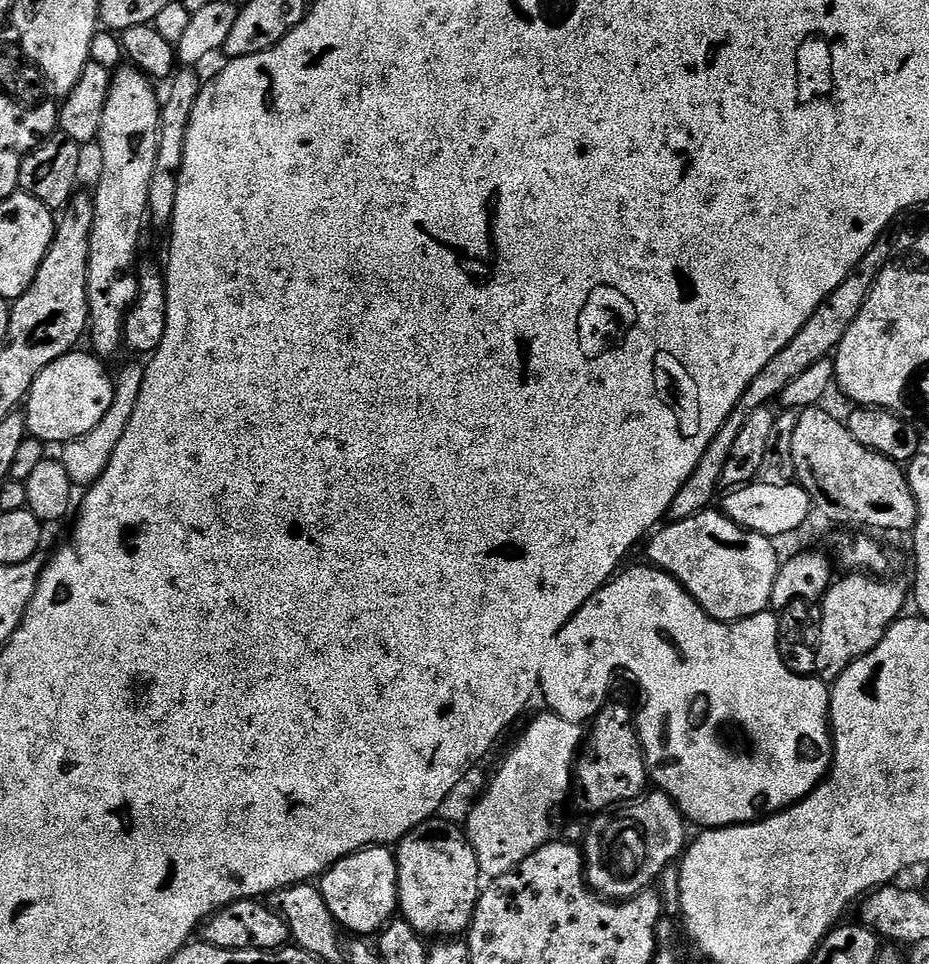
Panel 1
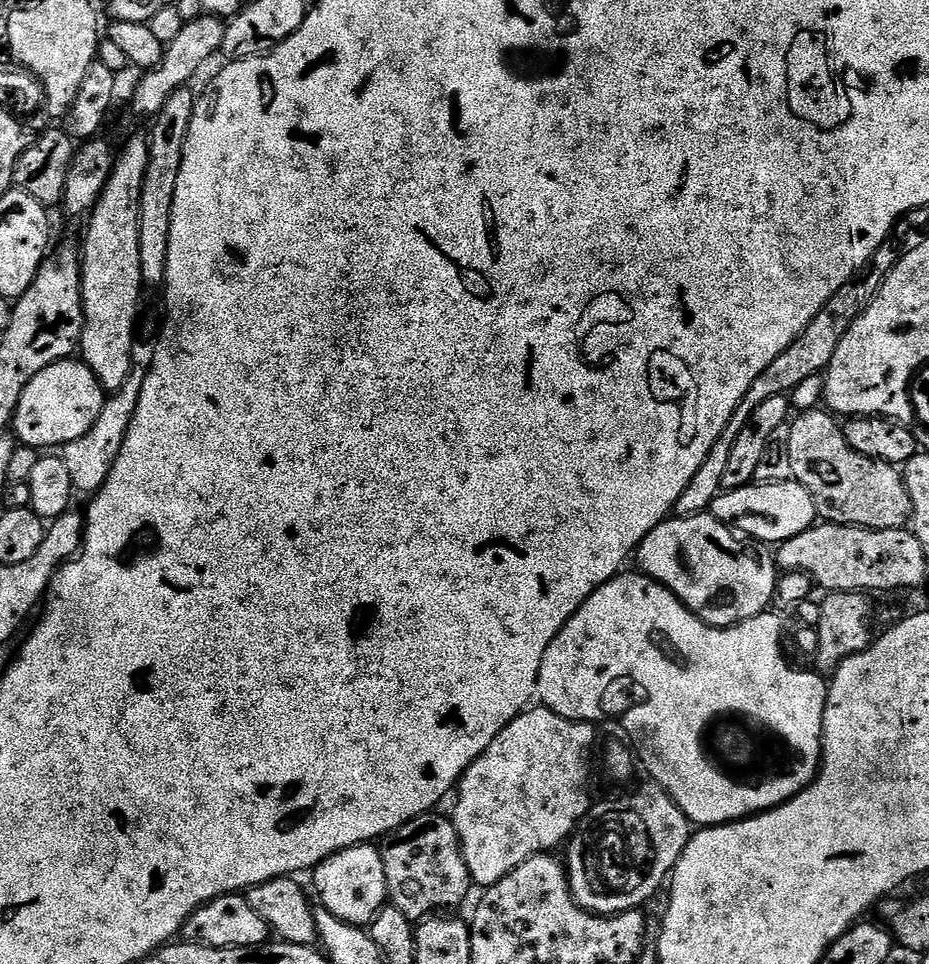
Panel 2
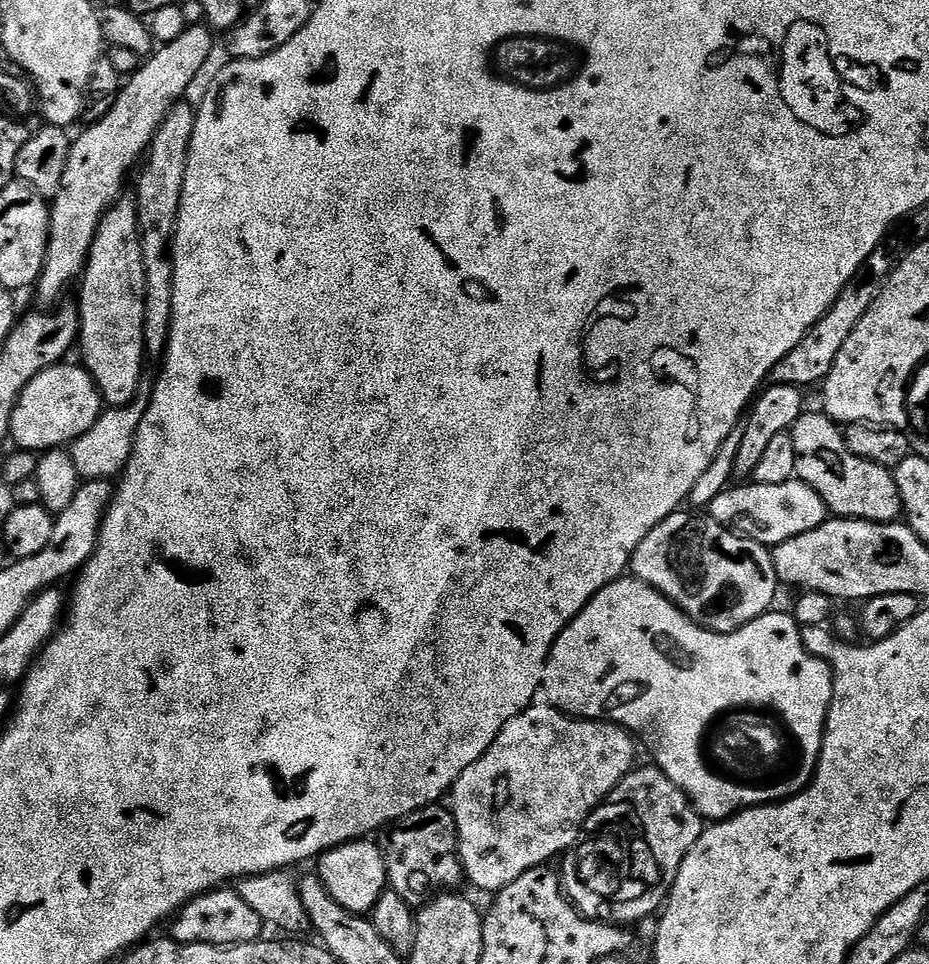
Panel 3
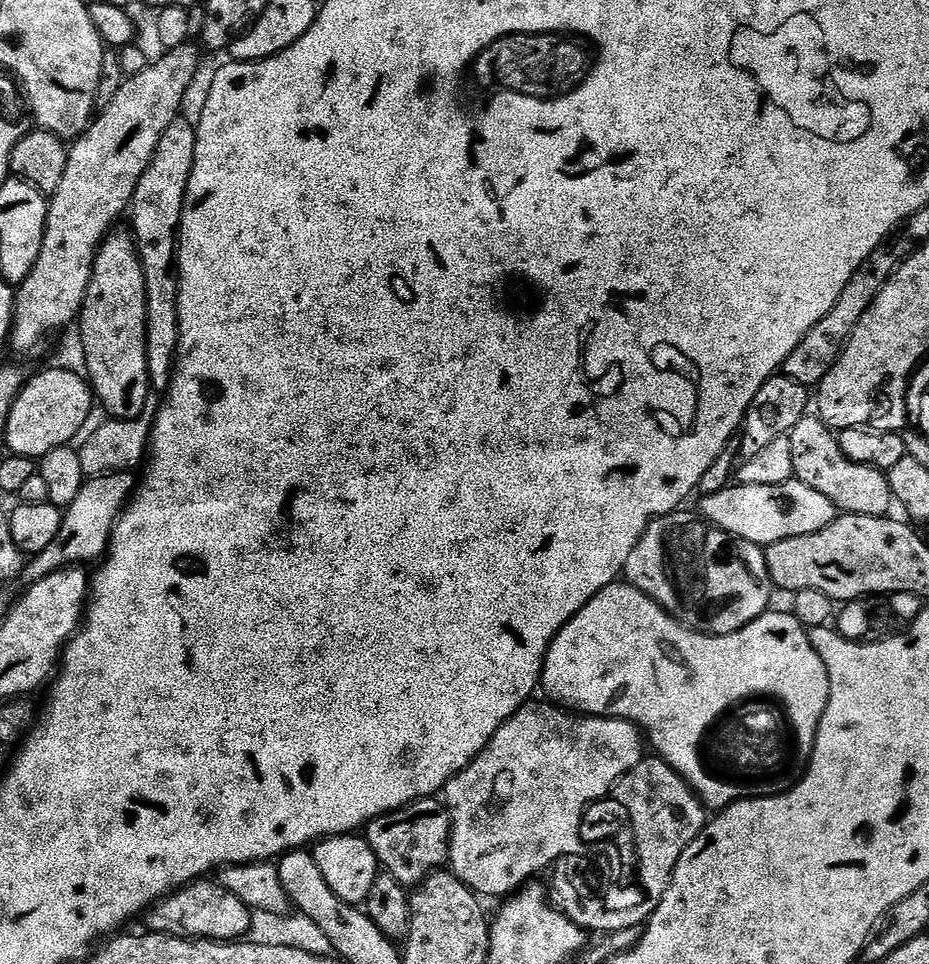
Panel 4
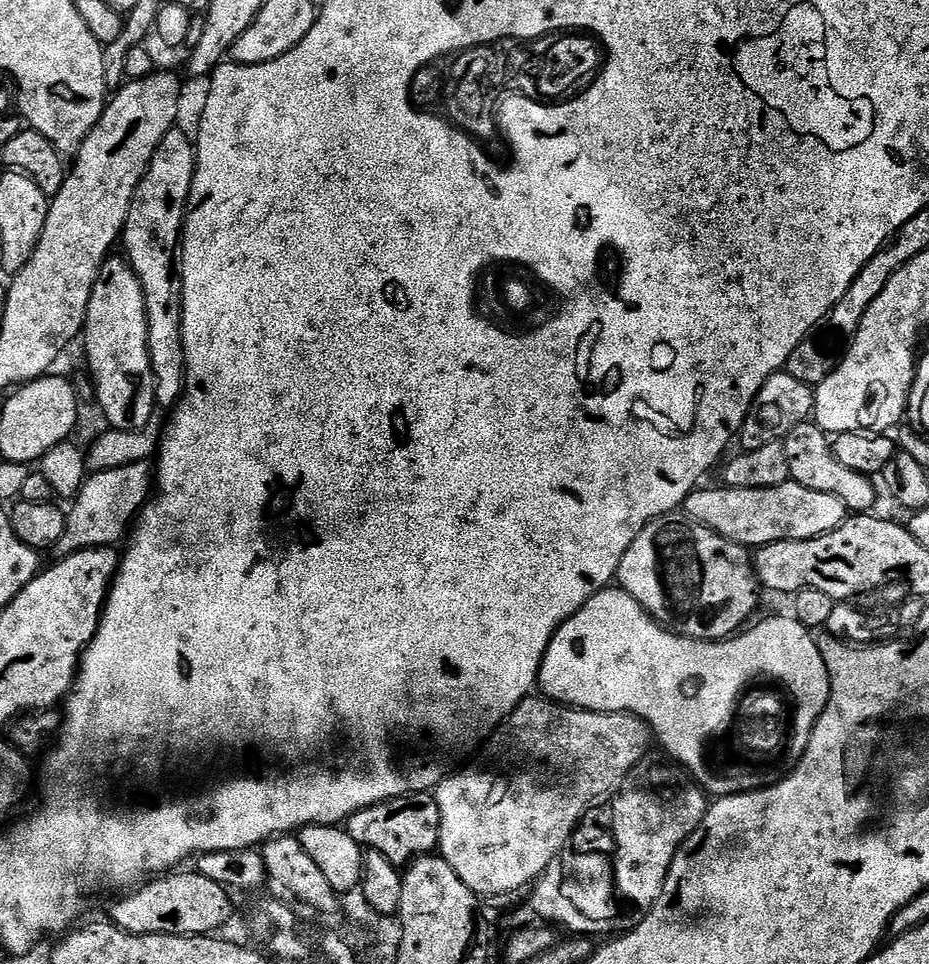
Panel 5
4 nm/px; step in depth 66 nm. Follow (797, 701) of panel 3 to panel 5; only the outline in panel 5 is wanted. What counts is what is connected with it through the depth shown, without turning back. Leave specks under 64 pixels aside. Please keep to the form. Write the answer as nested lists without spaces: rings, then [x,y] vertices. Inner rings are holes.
[[[609,586],[609,587],[607,587],[607,588],[603,588],[603,589],[602,589],[602,591],[600,591],[600,592],[599,592],[599,593],[598,593],[598,594],[594,594],[594,595],[593,595],[593,596],[591,596],[591,598],[590,598],[590,599],[588,599],[588,600],[587,600],[587,601],[586,601],[586,603],[584,603],[584,605],[583,605],[583,606],[582,606],[582,610],[578,610],[578,611],[577,611],[577,612],[576,612],[576,613],[574,613],[574,615],[572,615],[572,617],[571,617],[571,618],[569,618],[569,620],[567,620],[567,622],[565,622],[565,624],[564,624],[564,625],[562,625],[562,627],[561,627],[561,628],[559,628],[559,629],[558,629],[558,630],[557,630],[557,631],[556,631],[556,632],[555,632],[555,633],[554,633],[554,635],[552,635],[552,641],[551,641],[551,642],[550,642],[550,646],[549,646],[549,647],[548,647],[548,649],[547,649],[547,650],[546,650],[546,654],[545,654],[545,655],[544,655],[544,661],[543,661],[543,662],[542,662],[542,666],[541,666],[541,667],[540,667],[540,678],[539,678],[539,681],[538,681],[538,688],[539,688],[539,691],[540,691],[540,692],[541,692],[541,693],[543,693],[543,695],[544,695],[544,696],[545,696],[545,697],[547,697],[547,699],[550,699],[550,700],[554,700],[554,701],[556,701],[556,703],[558,703],[558,704],[566,704],[566,705],[568,705],[568,707],[570,707],[570,708],[584,708],[584,709],[586,709],[586,711],[588,711],[588,712],[629,712],[629,714],[631,714],[631,715],[632,715],[632,716],[637,716],[637,717],[638,717],[638,719],[640,719],[640,720],[643,720],[643,721],[644,721],[644,723],[645,723],[645,724],[647,724],[647,725],[648,725],[648,727],[649,727],[649,729],[650,729],[650,731],[651,731],[651,733],[652,733],[652,735],[653,735],[653,737],[655,737],[655,739],[656,739],[656,740],[657,740],[657,741],[658,741],[658,744],[659,744],[659,740],[660,740],[660,744],[661,744],[661,746],[662,746],[662,747],[664,747],[664,748],[665,748],[665,750],[666,750],[666,751],[668,751],[668,752],[665,752],[665,753],[667,753],[667,755],[668,755],[668,756],[669,756],[669,757],[671,757],[671,759],[672,759],[672,760],[674,760],[674,761],[675,761],[675,762],[676,762],[676,764],[678,764],[678,765],[679,765],[679,766],[680,766],[680,768],[682,768],[682,769],[685,769],[685,770],[686,770],[686,771],[687,771],[687,773],[688,773],[688,775],[689,775],[689,777],[691,777],[691,779],[692,779],[692,780],[693,780],[693,781],[695,781],[695,783],[696,783],[696,784],[697,784],[697,785],[699,785],[699,786],[700,786],[700,787],[701,787],[701,788],[702,788],[702,789],[703,789],[703,790],[704,790],[704,792],[705,792],[705,793],[708,793],[708,794],[711,794],[711,795],[712,795],[712,796],[713,796],[713,797],[716,797],[716,798],[719,798],[719,797],[721,797],[721,796],[736,796],[736,795],[738,795],[738,794],[739,794],[739,792],[757,792],[757,791],[758,791],[758,789],[760,789],[760,788],[769,788],[769,786],[770,786],[770,785],[772,785],[772,784],[776,784],[776,783],[778,783],[778,781],[780,781],[780,779],[782,779],[782,778],[783,778],[783,777],[785,777],[785,776],[787,776],[787,775],[788,775],[788,773],[789,773],[789,772],[791,772],[791,771],[792,771],[792,769],[793,769],[793,768],[795,768],[795,766],[796,766],[796,761],[797,761],[797,760],[799,760],[799,758],[800,758],[800,755],[801,755],[801,754],[803,754],[803,753],[804,753],[804,751],[805,751],[805,750],[806,750],[806,746],[807,746],[807,745],[808,745],[808,743],[809,743],[809,742],[810,742],[810,734],[811,734],[811,733],[812,733],[812,731],[813,731],[813,730],[814,730],[814,726],[815,726],[815,725],[816,725],[816,720],[817,720],[817,718],[819,718],[819,717],[820,717],[820,715],[821,715],[821,714],[822,714],[822,710],[826,710],[826,706],[827,706],[827,705],[828,705],[828,699],[829,699],[829,698],[830,698],[830,690],[831,690],[831,689],[832,689],[832,676],[831,676],[831,674],[829,674],[829,672],[828,672],[828,667],[827,667],[827,666],[826,666],[826,662],[822,662],[822,654],[821,654],[821,653],[820,653],[820,651],[819,651],[819,650],[818,650],[818,646],[817,646],[817,645],[816,645],[816,638],[815,638],[815,635],[813,635],[813,633],[812,633],[812,632],[811,632],[811,631],[810,631],[810,630],[809,630],[809,629],[808,629],[808,628],[807,628],[807,627],[806,627],[806,626],[802,626],[802,622],[798,622],[798,621],[797,621],[797,620],[796,620],[796,618],[795,618],[795,616],[793,616],[793,615],[791,615],[791,614],[785,614],[785,616],[768,616],[768,617],[766,617],[766,618],[765,618],[765,620],[760,620],[760,621],[758,621],[758,620],[759,620],[759,619],[757,619],[757,620],[756,620],[756,621],[755,621],[755,623],[753,623],[753,624],[752,624],[752,625],[751,625],[751,626],[748,626],[748,627],[745,627],[745,628],[744,628],[744,629],[743,629],[743,631],[741,631],[741,632],[740,632],[740,633],[739,633],[739,634],[733,634],[733,635],[731,635],[731,636],[729,636],[729,637],[728,637],[728,639],[726,639],[726,640],[718,640],[718,641],[714,641],[714,640],[691,640],[691,639],[690,639],[690,637],[689,637],[689,636],[678,636],[678,635],[676,635],[676,633],[675,633],[675,632],[669,632],[669,631],[668,631],[668,629],[667,629],[667,628],[665,628],[665,627],[664,627],[664,625],[663,625],[663,624],[660,624],[660,623],[658,623],[658,622],[657,622],[657,620],[655,620],[655,619],[654,619],[654,617],[652,617],[652,615],[651,615],[651,614],[649,614],[649,612],[648,612],[648,611],[646,611],[646,609],[644,609],[644,607],[642,607],[642,606],[641,606],[641,604],[640,604],[640,603],[639,603],[639,602],[637,602],[637,601],[636,601],[636,599],[634,599],[634,598],[633,598],[633,596],[631,596],[631,595],[630,595],[630,594],[629,594],[629,593],[628,593],[628,592],[626,592],[626,591],[624,591],[624,589],[623,589],[623,588],[621,588],[621,587],[619,587],[619,586]],[[757,682],[771,682],[771,683],[772,683],[772,684],[773,684],[773,685],[776,685],[776,684],[781,684],[781,686],[780,686],[780,685],[776,685],[776,686],[779,686],[779,687],[780,687],[780,688],[781,688],[781,689],[783,689],[783,691],[784,691],[784,692],[785,692],[785,693],[787,693],[787,695],[788,695],[788,696],[789,696],[789,697],[790,697],[790,700],[791,700],[791,703],[792,703],[792,704],[793,704],[793,705],[794,705],[794,711],[793,711],[793,712],[792,712],[792,713],[791,713],[791,716],[790,716],[790,727],[789,727],[789,728],[787,728],[787,729],[786,729],[786,730],[775,730],[775,732],[774,732],[774,734],[772,734],[772,737],[770,737],[770,738],[769,738],[769,740],[768,740],[768,752],[748,752],[748,751],[750,751],[750,750],[751,750],[751,748],[752,748],[752,747],[754,747],[754,746],[755,746],[755,744],[756,744],[756,740],[755,740],[755,738],[754,738],[754,737],[752,737],[752,736],[736,736],[736,732],[735,732],[735,730],[734,730],[734,729],[732,729],[732,711],[734,711],[734,710],[735,710],[735,711],[737,711],[737,708],[738,708],[738,705],[739,705],[739,702],[740,702],[740,697],[741,697],[741,696],[743,696],[743,695],[744,695],[744,693],[745,693],[745,692],[747,692],[747,691],[749,691],[749,688],[750,688],[750,686],[752,686],[752,685],[755,685],[755,684],[756,684],[756,683],[757,683]]]

